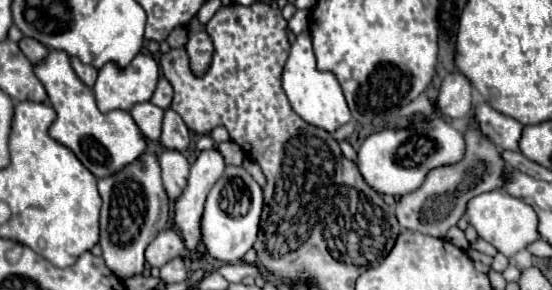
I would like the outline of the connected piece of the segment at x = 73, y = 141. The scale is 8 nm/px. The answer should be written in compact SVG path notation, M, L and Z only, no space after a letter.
M51 50L49 56L35 66L35 74L45 86L49 102L57 112L57 120L49 128L51 138L67 146L95 178L107 178L133 162L141 162L141 156L147 152L147 142L131 114L125 110L103 114L95 104L93 90L77 80L65 52Z

